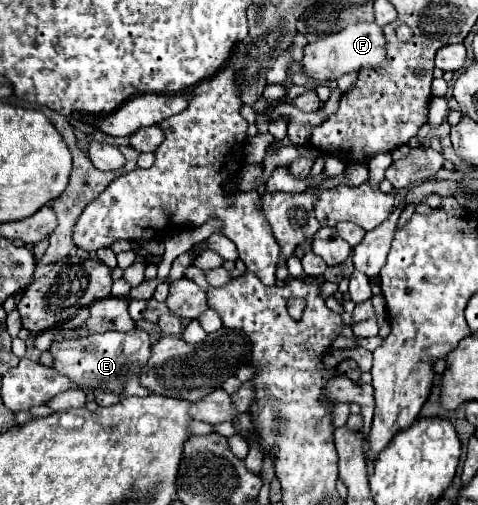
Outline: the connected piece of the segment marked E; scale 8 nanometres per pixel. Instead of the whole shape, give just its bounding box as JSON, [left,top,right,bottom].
[48,330,152,406]

